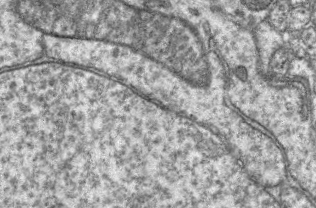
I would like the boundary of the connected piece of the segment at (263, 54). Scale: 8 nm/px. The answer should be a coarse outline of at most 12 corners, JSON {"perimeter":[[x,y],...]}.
{"perimeter":[[262,21],[253,31],[262,75],[287,35]]}

